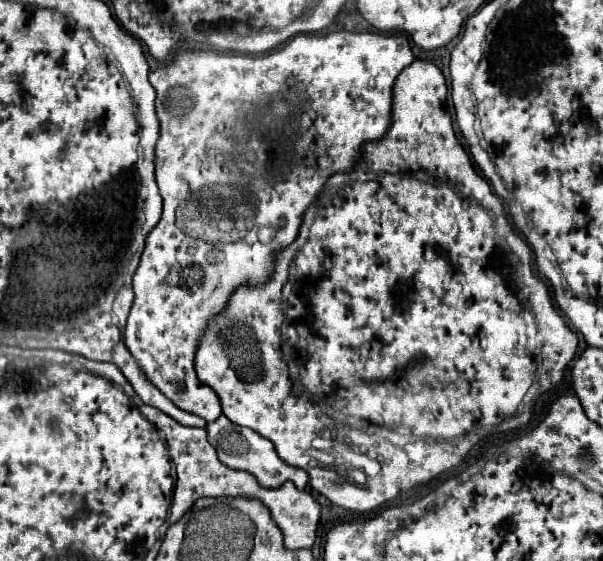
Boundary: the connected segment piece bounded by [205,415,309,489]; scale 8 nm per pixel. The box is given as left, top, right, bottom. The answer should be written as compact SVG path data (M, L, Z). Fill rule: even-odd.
M221 415L215 423L209 423L205 429L209 433L209 443L217 449L219 461L223 465L227 465L229 469L251 473L259 481L261 487L279 487L285 481L293 481L297 489L305 489L305 485L309 481L309 475L303 469L287 465L283 459L279 459L273 443L269 439L257 435L253 429L239 427L239 425L231 423L225 415Z

